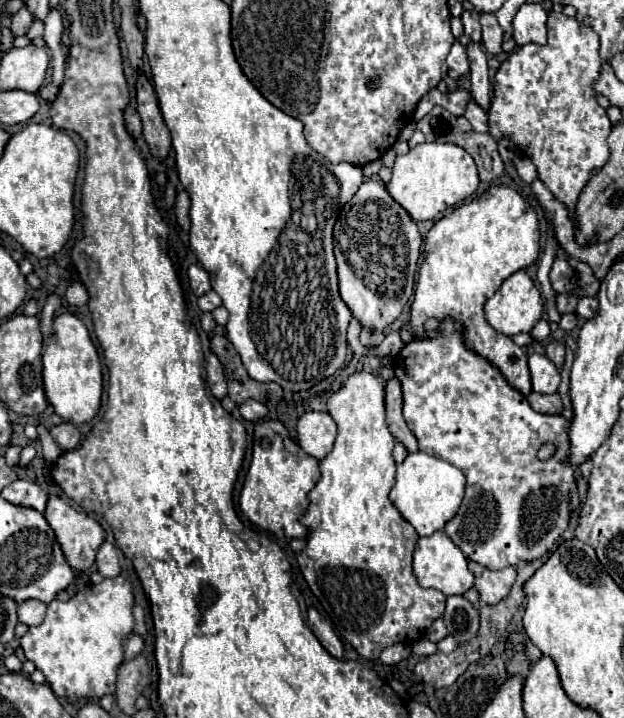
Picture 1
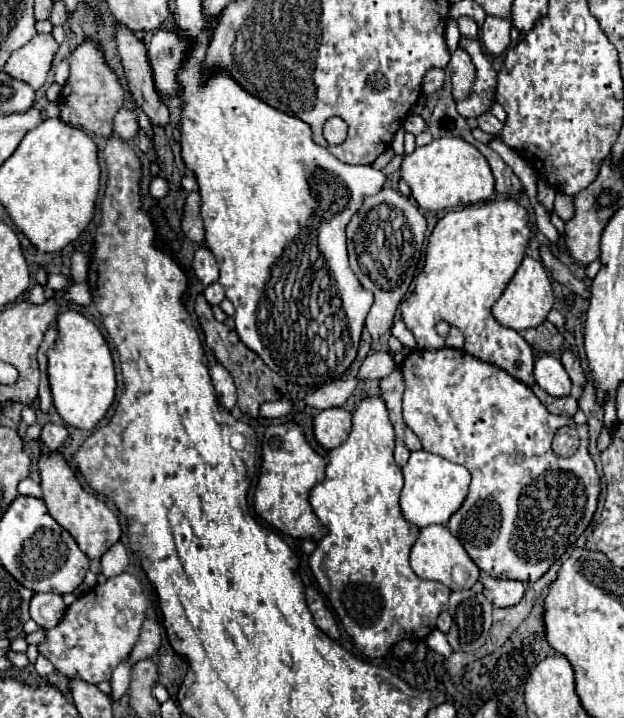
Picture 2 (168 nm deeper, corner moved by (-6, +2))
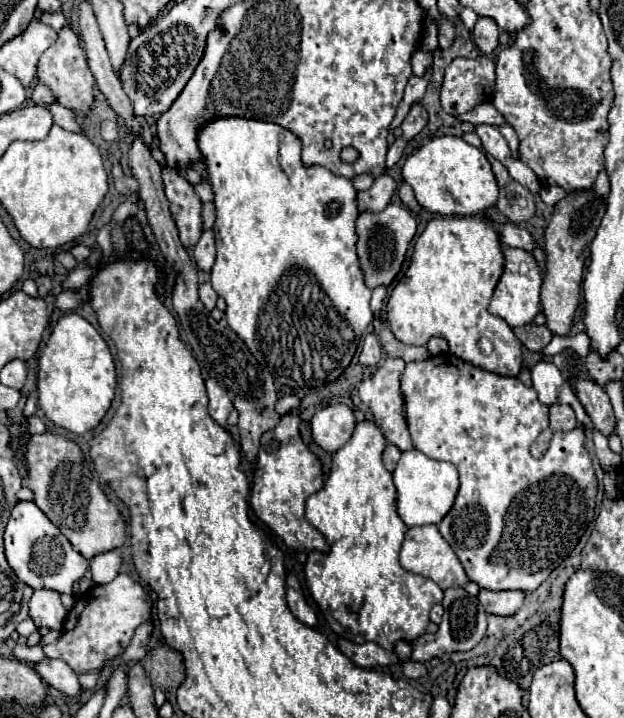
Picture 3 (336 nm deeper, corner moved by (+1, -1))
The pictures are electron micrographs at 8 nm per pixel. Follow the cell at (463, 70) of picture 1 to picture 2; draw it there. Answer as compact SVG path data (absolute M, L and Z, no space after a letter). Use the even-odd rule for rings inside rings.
M457 48L451 54L449 60L451 70L451 84L453 84L453 98L459 102L463 98L469 98L471 86L475 82L475 66L469 58L469 54L463 48Z

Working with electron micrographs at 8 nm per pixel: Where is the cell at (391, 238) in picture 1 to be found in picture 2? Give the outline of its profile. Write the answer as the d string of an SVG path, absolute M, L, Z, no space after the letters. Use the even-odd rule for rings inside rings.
M383 188L379 194L369 196L347 226L351 268L357 274L361 286L375 294L375 302L365 320L365 326L373 338L383 336L393 324L395 310L407 294L417 270L425 230L425 216L419 212L417 204L389 188Z

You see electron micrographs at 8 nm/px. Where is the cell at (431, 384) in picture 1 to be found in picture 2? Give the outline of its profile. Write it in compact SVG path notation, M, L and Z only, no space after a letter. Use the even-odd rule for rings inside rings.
M441 348L441 350L413 350L411 354L407 354L407 358L403 360L401 372L405 376L405 394L403 394L403 418L407 422L407 426L419 436L419 440L423 442L423 450L433 452L449 462L461 464L471 472L471 486L469 486L469 494L463 502L463 506L451 516L447 528L449 532L461 542L461 546L465 548L465 552L469 554L469 558L477 564L477 568L493 578L505 578L505 580L519 580L519 582L535 582L539 580L551 566L553 562L557 562L565 550L569 546L573 546L577 542L577 538L587 530L587 526L593 520L593 514L597 510L597 502L599 502L599 494L601 494L601 480L595 468L593 458L589 456L587 444L589 444L589 432L587 426L577 426L573 422L573 418L563 418L563 416L555 416L549 414L547 408L539 402L539 398L531 392L531 388L523 382L519 382L517 378L513 378L511 374L507 374L505 370L481 362L473 356L469 356L465 350L457 350L457 348ZM561 426L573 426L579 436L581 436L581 444L577 448L577 452L571 458L561 458L557 454L553 454L551 450L551 440L555 436L555 432Z

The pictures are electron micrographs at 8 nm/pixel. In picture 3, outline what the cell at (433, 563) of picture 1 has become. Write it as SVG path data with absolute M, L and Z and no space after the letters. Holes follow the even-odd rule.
M422 525L422 527L408 529L404 543L402 543L402 551L400 551L400 565L410 573L432 579L442 589L462 589L468 583L468 575L466 575L462 563L458 561L452 547L442 539L436 525Z

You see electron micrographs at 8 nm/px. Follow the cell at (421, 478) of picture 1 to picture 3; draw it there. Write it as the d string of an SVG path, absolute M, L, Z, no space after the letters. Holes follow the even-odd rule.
M412 449L404 451L398 461L394 469L394 485L396 485L396 513L408 527L438 525L454 505L460 487L460 475L452 463L434 461L424 453Z

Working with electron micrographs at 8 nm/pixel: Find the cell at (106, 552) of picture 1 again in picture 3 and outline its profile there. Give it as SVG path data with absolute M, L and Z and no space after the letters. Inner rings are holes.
M106 551L106 553L96 555L90 561L90 571L92 571L94 583L104 585L104 583L112 581L120 573L120 565L122 565L122 559L116 551Z

